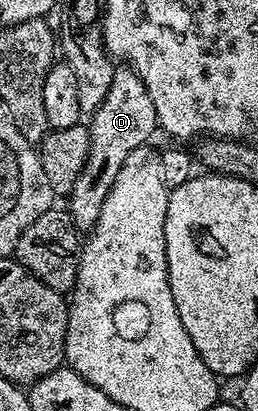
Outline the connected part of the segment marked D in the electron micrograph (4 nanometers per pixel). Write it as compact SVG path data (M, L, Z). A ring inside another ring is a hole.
M127 65L116 70L113 83L109 85L109 93L105 93L105 101L101 101L90 119L89 157L69 196L71 220L83 233L90 232L97 225L97 217L101 217L101 205L105 205L105 197L109 197L109 189L113 187L113 181L117 181L117 173L121 173L125 157L129 157L133 149L144 146L150 140L147 138L157 131L153 97L149 97L149 89L145 89L139 76Z

